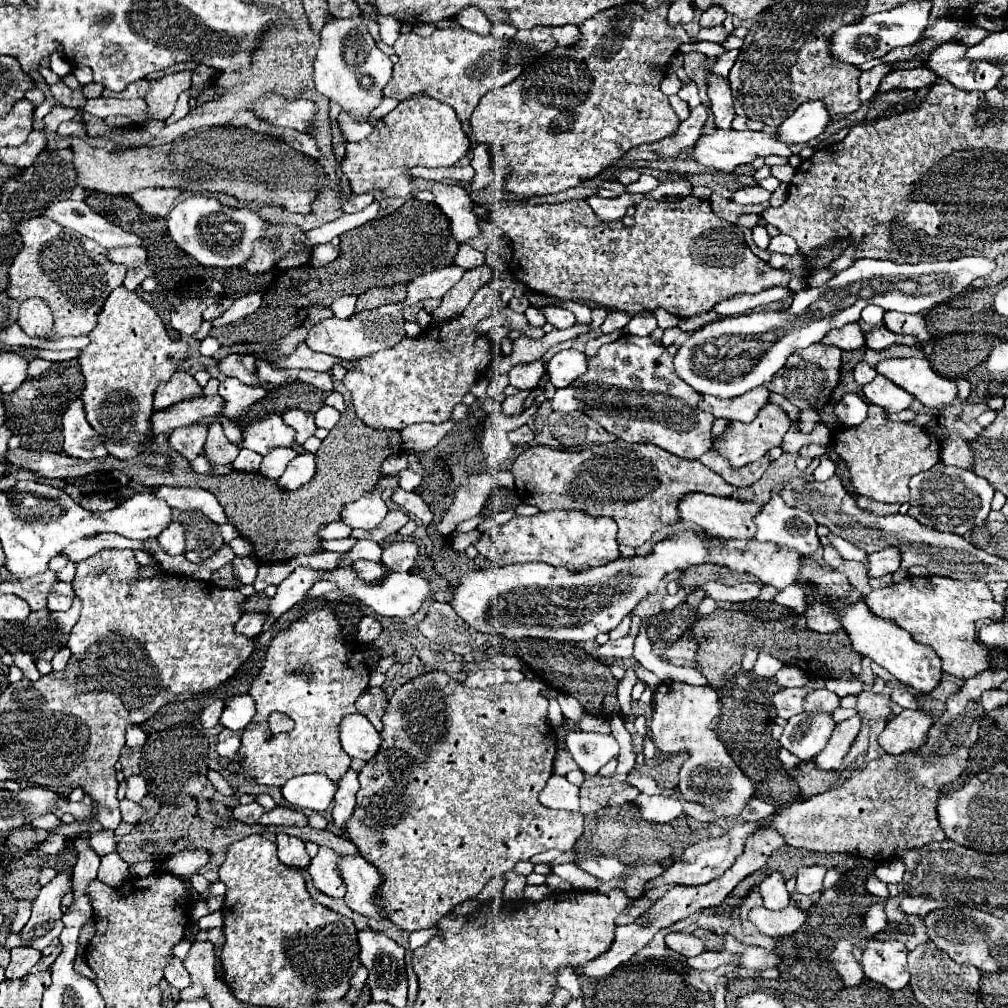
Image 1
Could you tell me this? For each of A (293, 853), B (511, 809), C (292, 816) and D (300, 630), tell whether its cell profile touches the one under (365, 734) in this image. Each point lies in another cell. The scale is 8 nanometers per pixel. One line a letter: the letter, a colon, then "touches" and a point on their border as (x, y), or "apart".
A: apart
B: touches (379, 747)
C: apart
D: touches (339, 735)

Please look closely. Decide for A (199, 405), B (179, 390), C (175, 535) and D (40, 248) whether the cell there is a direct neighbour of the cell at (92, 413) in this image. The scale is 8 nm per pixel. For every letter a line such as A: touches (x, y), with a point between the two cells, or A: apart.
A: touches (150, 427)
B: touches (159, 385)
C: apart
D: touches (102, 307)

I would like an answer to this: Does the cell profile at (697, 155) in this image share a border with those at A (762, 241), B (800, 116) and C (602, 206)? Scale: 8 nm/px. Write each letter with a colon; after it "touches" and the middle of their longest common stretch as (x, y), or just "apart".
A: apart
B: touches (780, 140)
C: apart

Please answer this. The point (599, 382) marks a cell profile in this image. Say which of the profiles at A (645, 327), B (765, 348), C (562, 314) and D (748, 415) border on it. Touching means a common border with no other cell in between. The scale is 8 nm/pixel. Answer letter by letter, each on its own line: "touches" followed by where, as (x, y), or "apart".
A: touches (637, 335)
B: touches (683, 380)
C: apart
D: touches (704, 409)

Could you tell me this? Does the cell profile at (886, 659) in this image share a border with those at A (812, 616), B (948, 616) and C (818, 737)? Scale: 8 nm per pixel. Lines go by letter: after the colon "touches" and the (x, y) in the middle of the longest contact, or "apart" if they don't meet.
A: touches (835, 612)
B: touches (906, 632)
C: apart

